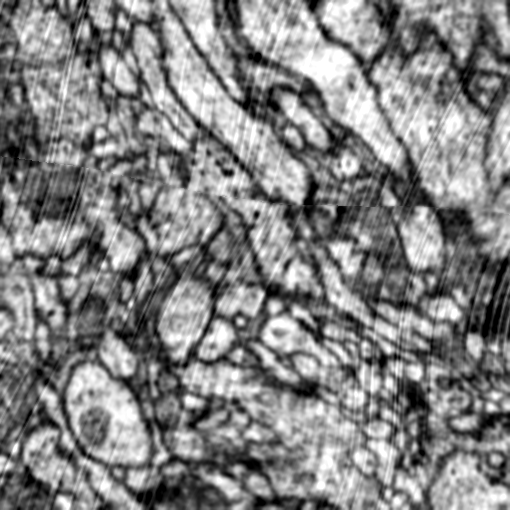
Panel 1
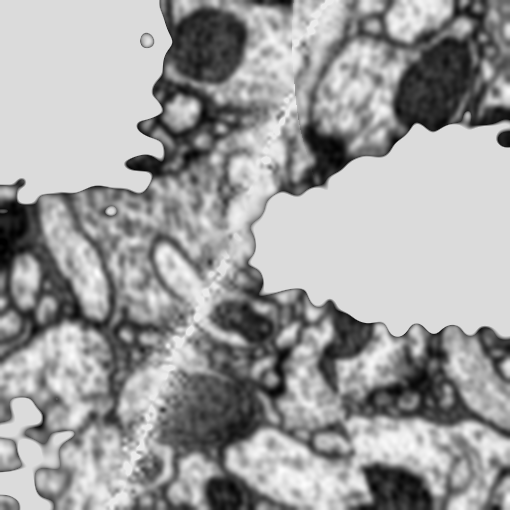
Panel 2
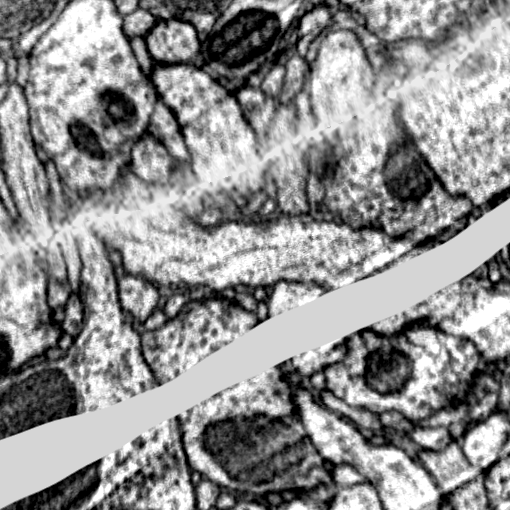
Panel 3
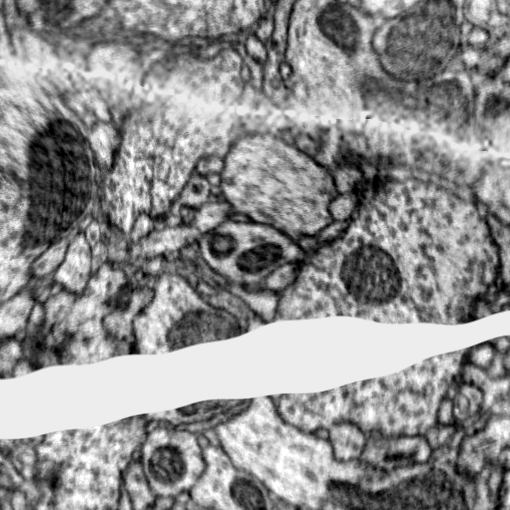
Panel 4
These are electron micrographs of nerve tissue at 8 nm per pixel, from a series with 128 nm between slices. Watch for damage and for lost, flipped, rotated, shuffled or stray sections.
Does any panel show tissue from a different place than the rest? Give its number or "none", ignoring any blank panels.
1

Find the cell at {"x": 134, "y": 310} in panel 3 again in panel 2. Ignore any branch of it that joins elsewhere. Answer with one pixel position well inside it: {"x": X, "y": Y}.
{"x": 76, "y": 259}

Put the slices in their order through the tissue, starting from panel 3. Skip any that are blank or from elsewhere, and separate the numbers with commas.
3, 2, 4

